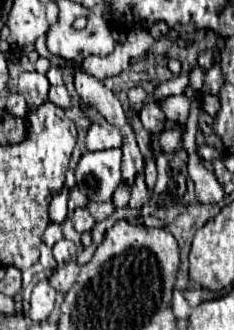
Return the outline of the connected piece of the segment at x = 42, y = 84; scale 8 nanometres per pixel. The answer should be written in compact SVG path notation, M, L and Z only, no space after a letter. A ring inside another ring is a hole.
M37 71L21 73L17 85L19 85L19 93L27 99L27 105L41 105L47 101L49 81L45 75L39 75Z

